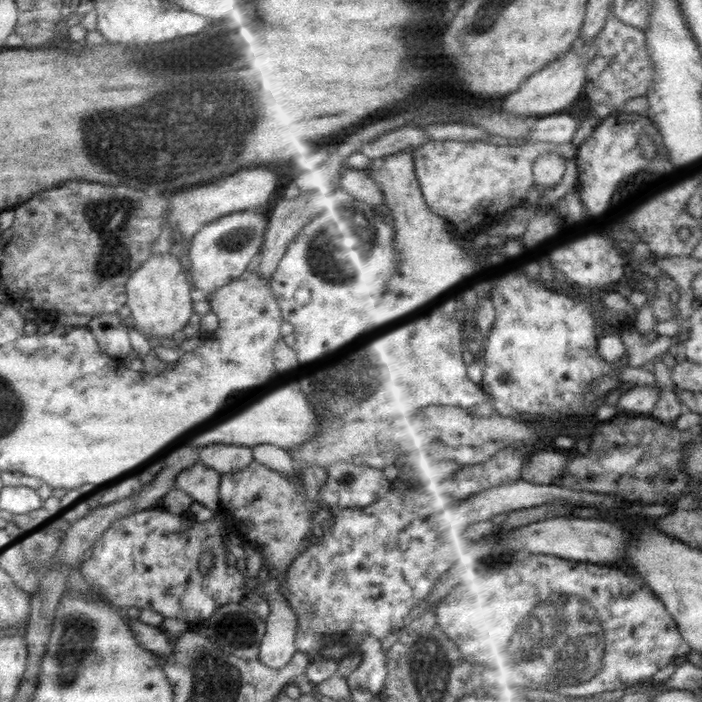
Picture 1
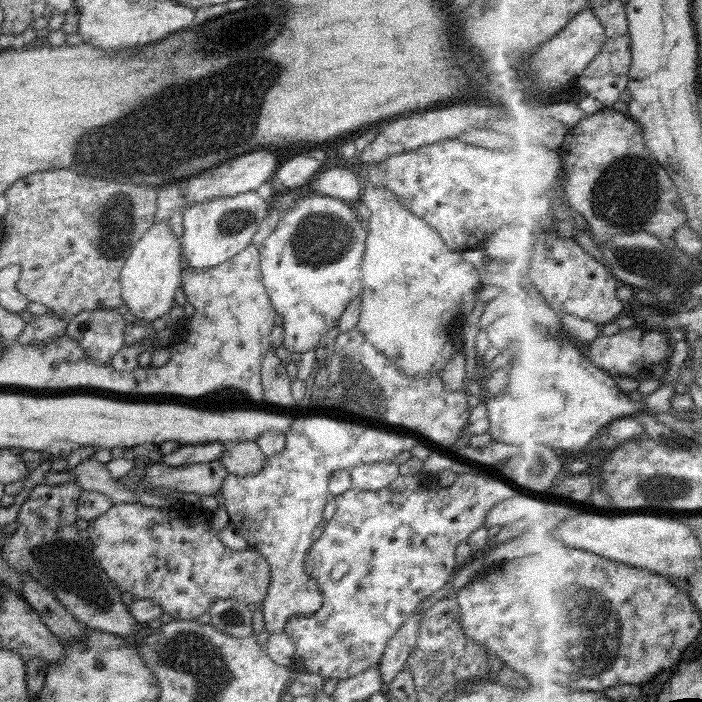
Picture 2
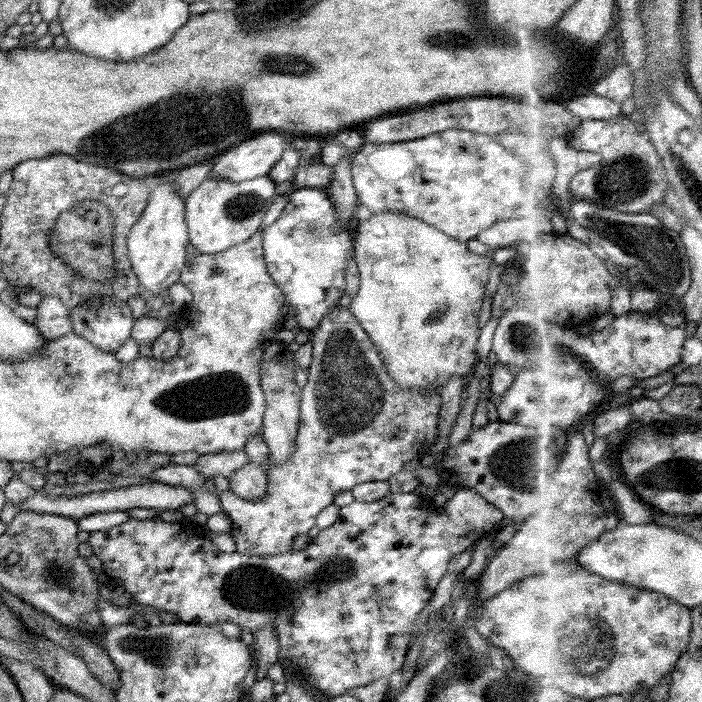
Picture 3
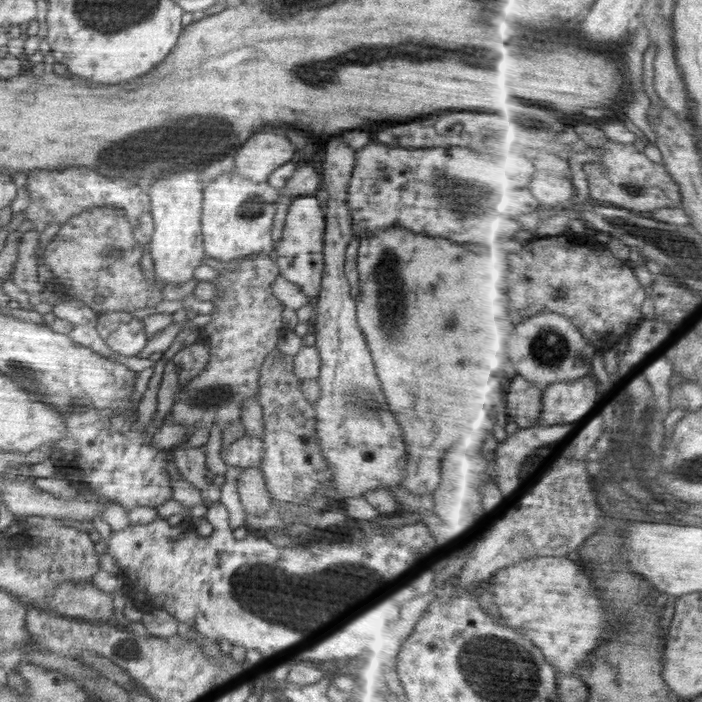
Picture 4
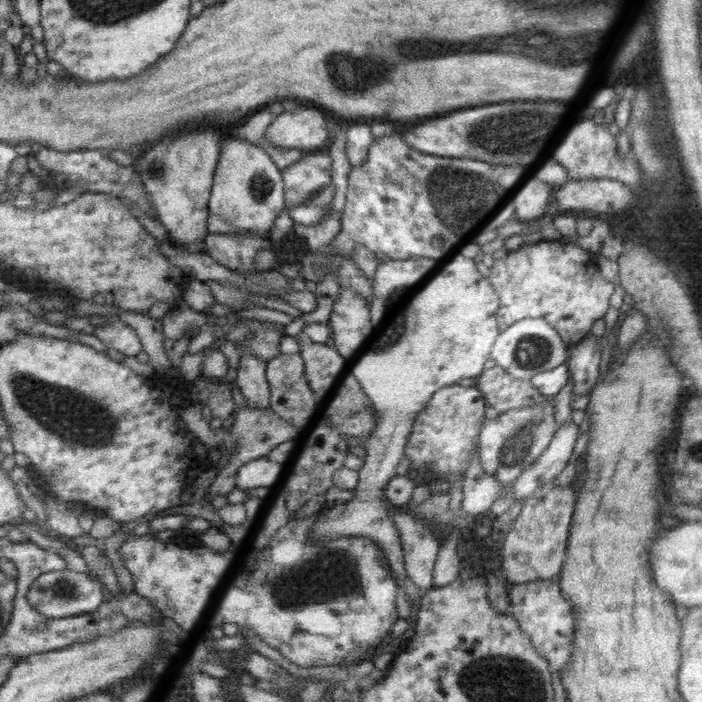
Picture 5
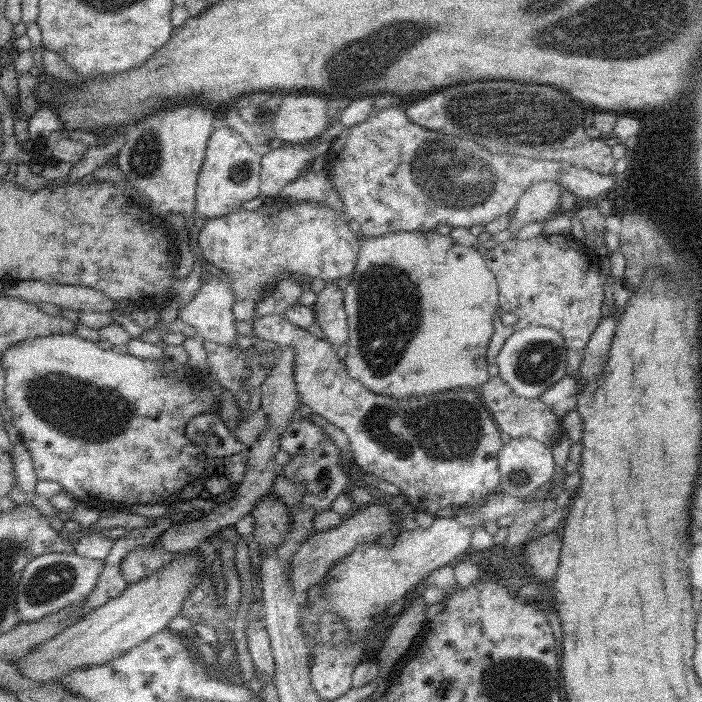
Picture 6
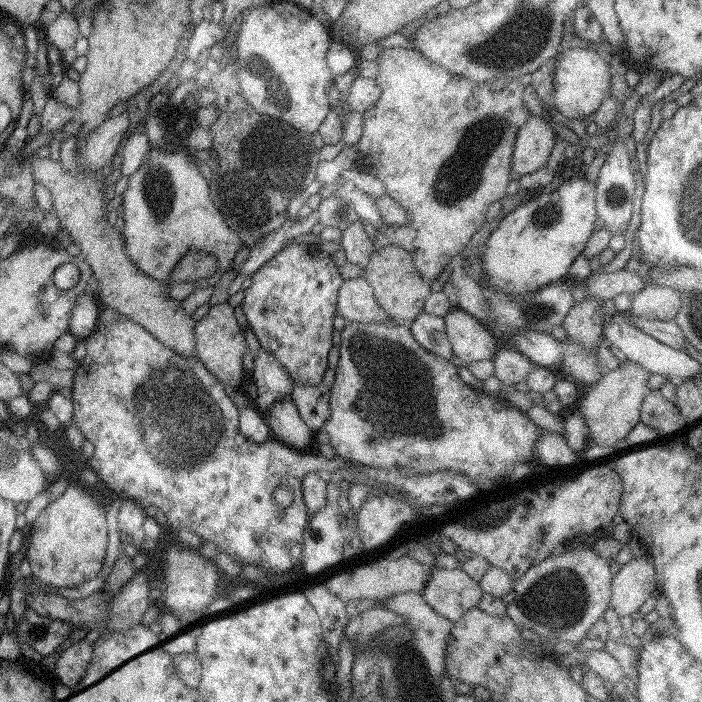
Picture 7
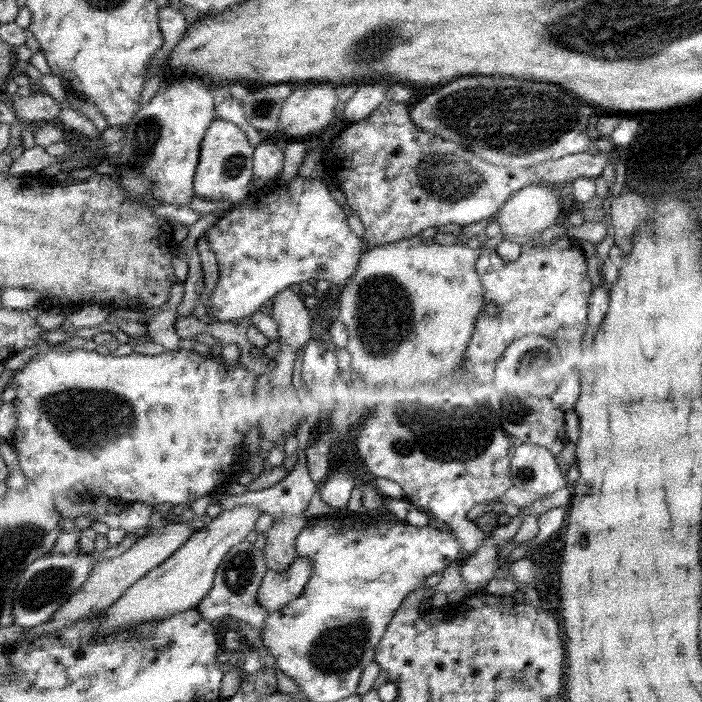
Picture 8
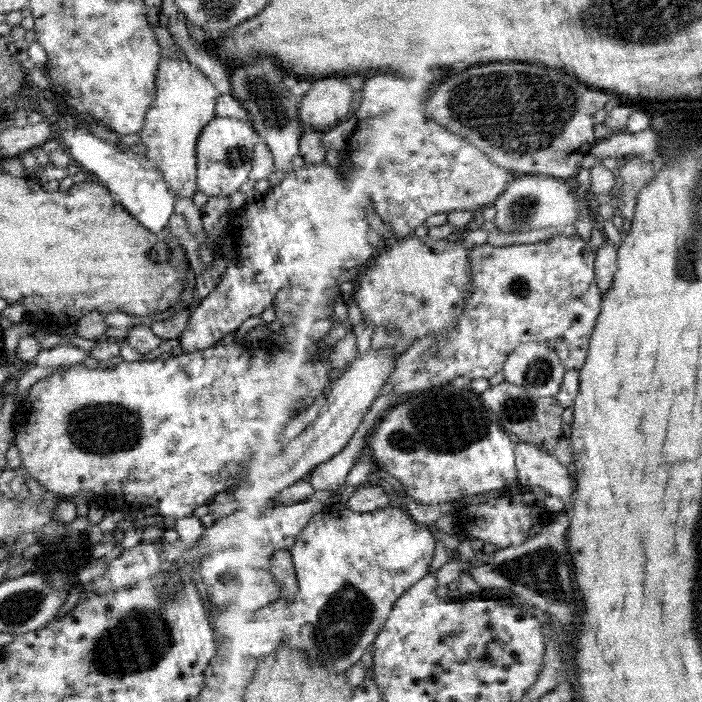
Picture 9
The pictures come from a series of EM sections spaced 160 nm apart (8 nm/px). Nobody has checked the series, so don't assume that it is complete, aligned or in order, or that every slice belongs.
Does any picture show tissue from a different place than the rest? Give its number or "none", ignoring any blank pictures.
7

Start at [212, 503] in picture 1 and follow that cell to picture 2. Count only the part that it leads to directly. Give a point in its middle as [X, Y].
[194, 481]

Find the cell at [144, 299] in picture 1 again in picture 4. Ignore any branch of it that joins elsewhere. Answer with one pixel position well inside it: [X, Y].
[176, 247]

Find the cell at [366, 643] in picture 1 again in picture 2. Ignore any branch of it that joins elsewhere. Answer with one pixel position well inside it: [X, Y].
[359, 688]

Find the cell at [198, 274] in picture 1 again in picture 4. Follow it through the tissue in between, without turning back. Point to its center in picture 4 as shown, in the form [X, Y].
[237, 219]

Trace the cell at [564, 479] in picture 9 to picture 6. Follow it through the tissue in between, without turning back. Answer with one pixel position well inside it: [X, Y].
[525, 463]

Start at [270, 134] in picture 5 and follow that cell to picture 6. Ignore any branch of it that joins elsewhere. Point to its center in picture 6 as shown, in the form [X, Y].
[302, 118]

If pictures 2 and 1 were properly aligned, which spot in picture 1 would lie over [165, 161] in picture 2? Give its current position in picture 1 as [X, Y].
[174, 166]

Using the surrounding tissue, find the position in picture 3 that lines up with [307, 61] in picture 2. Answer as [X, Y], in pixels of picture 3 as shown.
[307, 58]

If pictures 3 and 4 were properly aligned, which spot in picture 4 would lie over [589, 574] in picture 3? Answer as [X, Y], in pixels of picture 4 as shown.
[578, 562]

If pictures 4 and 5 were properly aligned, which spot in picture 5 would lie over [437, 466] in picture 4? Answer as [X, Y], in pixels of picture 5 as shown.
[414, 429]

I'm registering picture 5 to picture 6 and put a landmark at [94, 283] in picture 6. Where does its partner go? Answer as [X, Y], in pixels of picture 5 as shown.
[108, 293]

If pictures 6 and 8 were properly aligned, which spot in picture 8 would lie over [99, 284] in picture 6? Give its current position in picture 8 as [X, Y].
[94, 285]

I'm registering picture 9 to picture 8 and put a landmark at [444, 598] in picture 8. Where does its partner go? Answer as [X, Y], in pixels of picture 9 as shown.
[441, 591]

